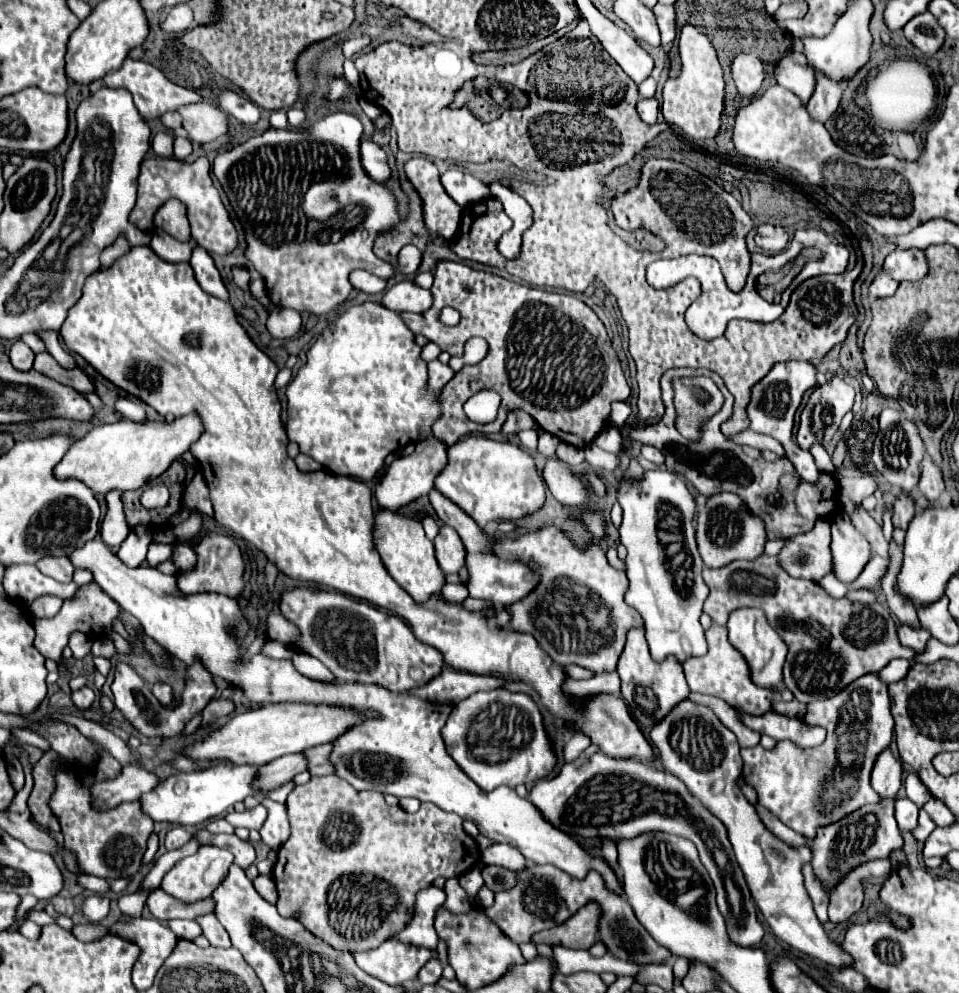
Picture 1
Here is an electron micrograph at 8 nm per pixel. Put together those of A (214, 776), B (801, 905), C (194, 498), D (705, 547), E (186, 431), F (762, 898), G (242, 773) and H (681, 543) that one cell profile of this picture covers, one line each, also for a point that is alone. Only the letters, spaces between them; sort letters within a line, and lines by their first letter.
A G
B F
C
D
E
H

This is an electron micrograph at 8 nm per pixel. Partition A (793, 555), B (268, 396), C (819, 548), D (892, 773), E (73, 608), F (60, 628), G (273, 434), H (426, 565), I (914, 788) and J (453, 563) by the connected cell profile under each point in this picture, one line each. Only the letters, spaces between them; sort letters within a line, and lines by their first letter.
A C
B G
D
E F
H
I
J

